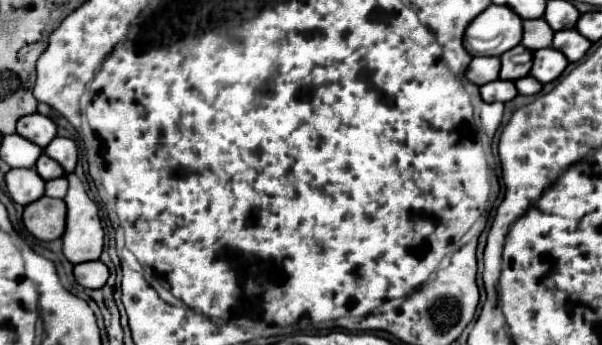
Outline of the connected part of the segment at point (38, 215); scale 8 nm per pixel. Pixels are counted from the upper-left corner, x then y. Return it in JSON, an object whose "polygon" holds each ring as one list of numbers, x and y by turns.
{"polygon":[[42,196,36,202,24,206,22,222,26,230,38,240,56,240,62,236,66,226,66,204,64,200]]}

